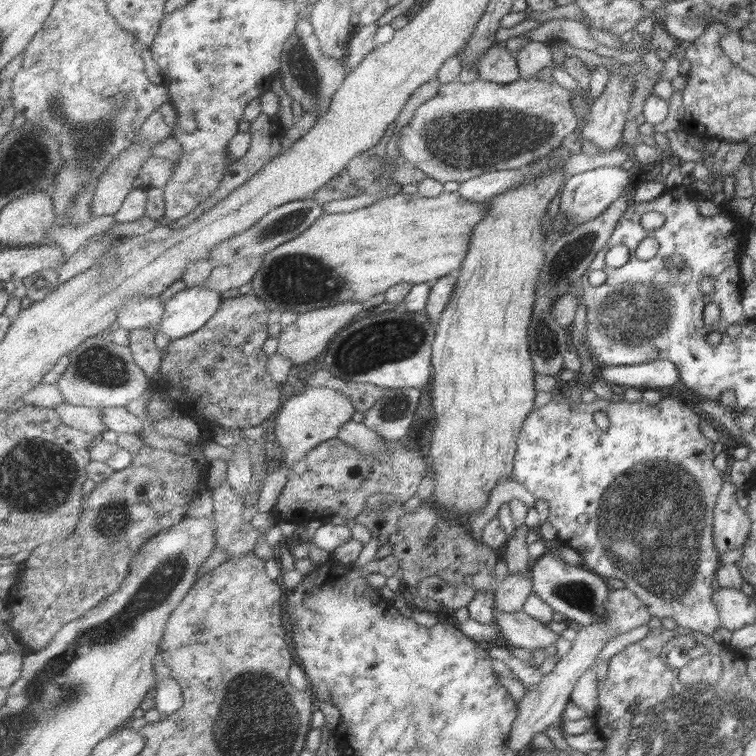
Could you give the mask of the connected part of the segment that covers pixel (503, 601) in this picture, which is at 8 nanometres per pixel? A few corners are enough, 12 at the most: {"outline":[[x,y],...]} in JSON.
{"outline":[[531,574],[497,585],[495,610],[523,611],[535,588]]}

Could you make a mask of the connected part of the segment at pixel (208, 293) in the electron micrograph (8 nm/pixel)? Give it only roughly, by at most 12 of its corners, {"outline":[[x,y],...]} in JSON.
{"outline":[[200,285],[165,303],[159,332],[171,341],[213,319],[221,293]]}

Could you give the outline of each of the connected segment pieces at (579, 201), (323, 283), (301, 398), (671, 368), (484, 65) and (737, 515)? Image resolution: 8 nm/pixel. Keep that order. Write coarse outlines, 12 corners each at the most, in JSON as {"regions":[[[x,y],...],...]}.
{"regions":[[[634,168],[573,174],[559,210],[567,230],[599,216],[632,183]],[[398,192],[263,255],[280,315],[461,270],[489,202]],[[302,388],[275,434],[293,466],[339,436],[357,412],[349,395]],[[675,364],[597,366],[609,386],[644,389],[673,386]],[[503,44],[479,62],[479,78],[505,84],[521,77],[518,59]],[[723,474],[712,519],[719,554],[741,549],[750,526]]]}

